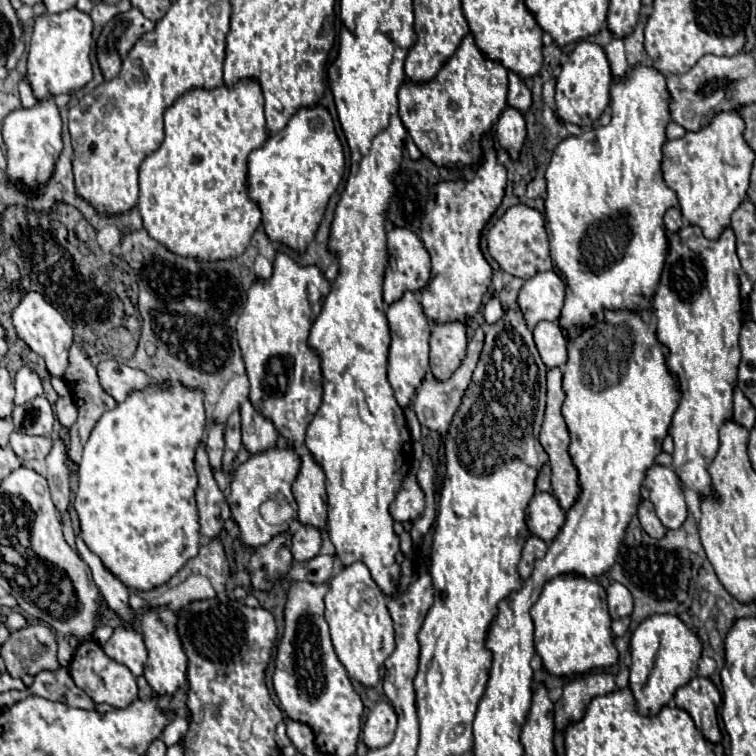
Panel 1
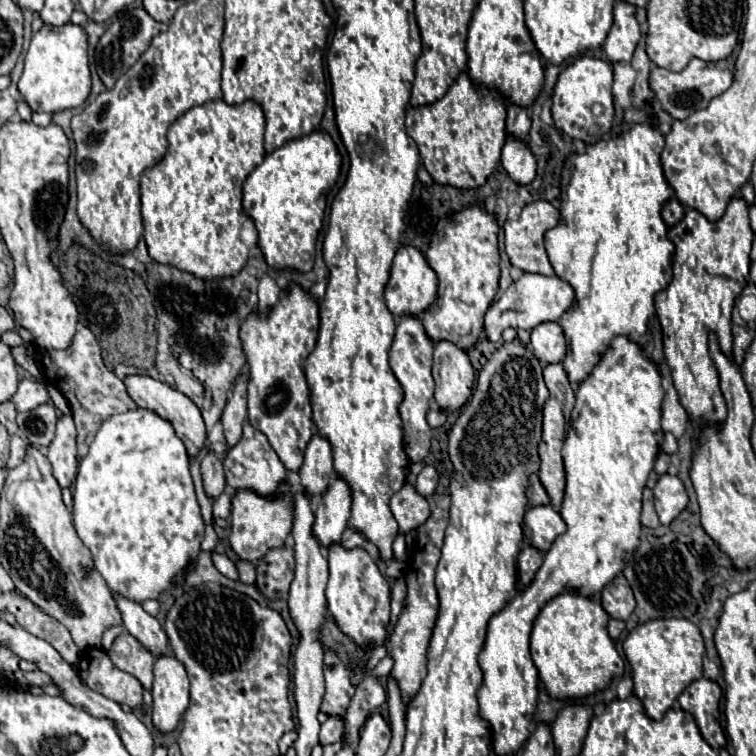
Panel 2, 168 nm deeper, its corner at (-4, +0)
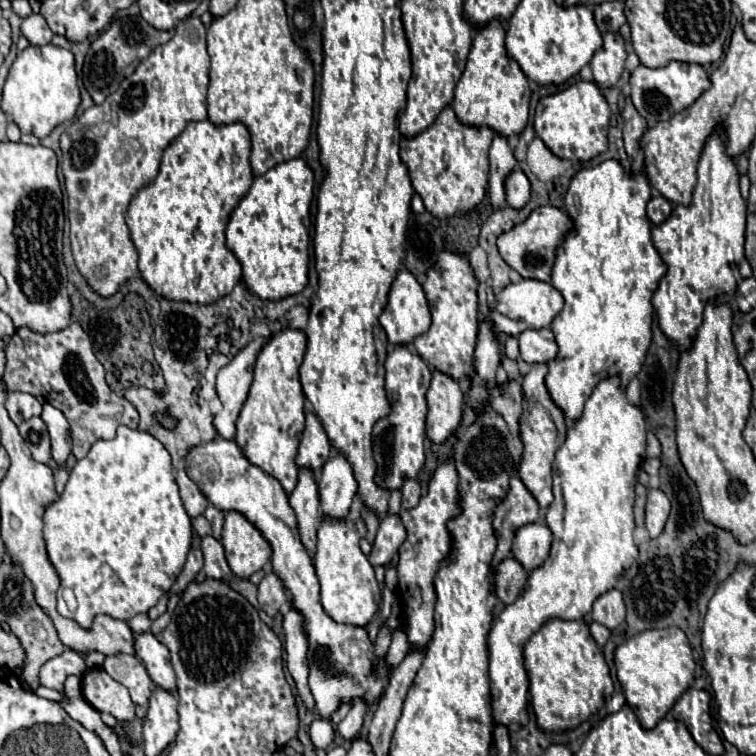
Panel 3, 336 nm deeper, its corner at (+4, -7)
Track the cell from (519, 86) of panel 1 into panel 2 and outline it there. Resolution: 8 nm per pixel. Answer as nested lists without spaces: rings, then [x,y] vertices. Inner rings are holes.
[[[509,104],[507,106],[507,134],[513,134],[517,138],[525,138],[531,128],[531,118],[527,108]]]

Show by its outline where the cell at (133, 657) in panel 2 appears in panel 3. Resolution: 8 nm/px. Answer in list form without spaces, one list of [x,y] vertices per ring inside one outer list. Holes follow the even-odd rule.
[[[111,655],[105,659],[103,669],[121,685],[125,685],[131,693],[131,699],[135,705],[147,707],[153,683],[141,665],[141,661],[133,655]]]

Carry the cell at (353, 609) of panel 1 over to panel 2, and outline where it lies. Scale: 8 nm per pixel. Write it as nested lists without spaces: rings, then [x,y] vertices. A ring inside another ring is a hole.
[[[341,544],[329,548],[329,582],[327,582],[327,610],[337,628],[353,640],[355,646],[383,646],[391,616],[391,590],[381,576],[377,564],[363,548],[345,550]]]

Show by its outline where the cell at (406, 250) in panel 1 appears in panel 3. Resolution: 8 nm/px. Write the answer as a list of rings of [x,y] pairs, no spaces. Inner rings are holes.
[[[401,269],[391,285],[389,303],[379,317],[391,345],[409,345],[431,325],[425,293],[417,279]]]

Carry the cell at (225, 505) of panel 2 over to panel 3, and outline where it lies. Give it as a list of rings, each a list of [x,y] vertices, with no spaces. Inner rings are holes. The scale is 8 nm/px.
[[[209,505],[207,509],[205,509],[205,513],[203,513],[205,517],[207,517],[207,521],[213,525],[213,537],[217,539],[217,541],[221,541],[221,529],[223,529],[223,513],[221,511],[217,511],[213,505]]]

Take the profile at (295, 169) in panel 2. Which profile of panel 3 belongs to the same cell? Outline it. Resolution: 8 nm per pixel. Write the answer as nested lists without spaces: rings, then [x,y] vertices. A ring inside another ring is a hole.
[[[299,157],[269,169],[265,175],[255,177],[249,193],[231,213],[227,225],[227,249],[237,257],[243,267],[245,287],[263,301],[279,301],[287,295],[297,295],[307,285],[309,267],[309,227],[311,227],[311,199],[313,199],[313,171]]]

